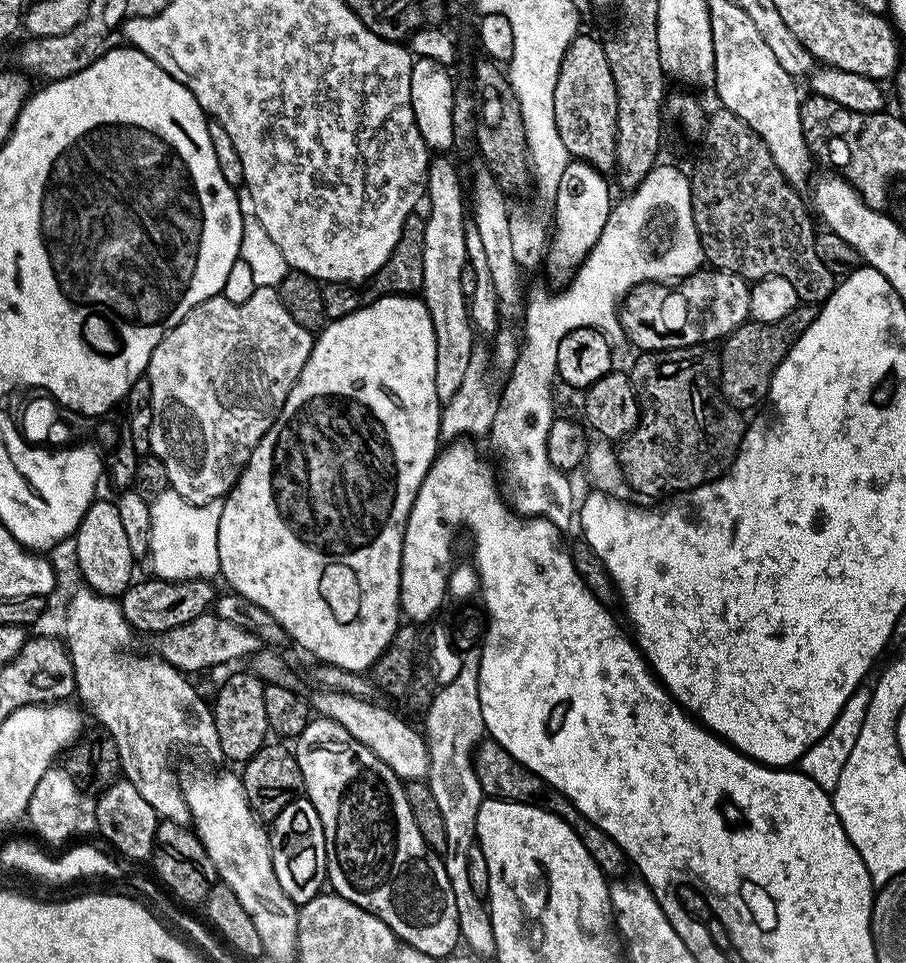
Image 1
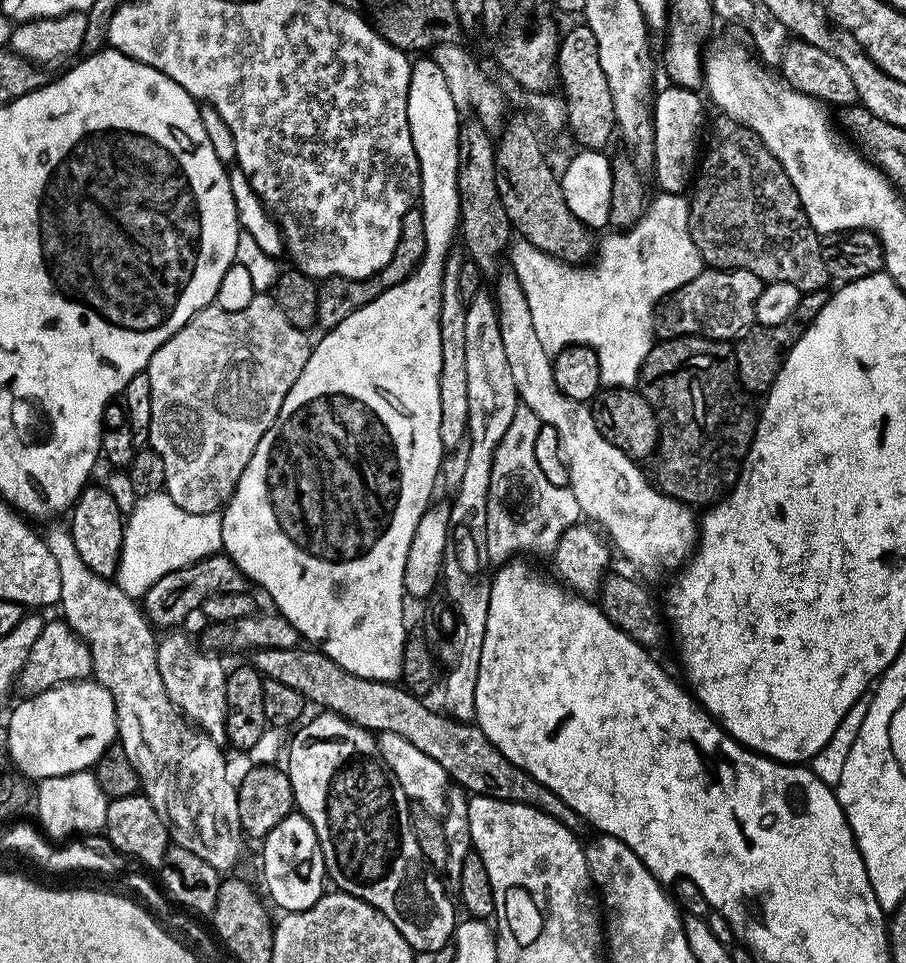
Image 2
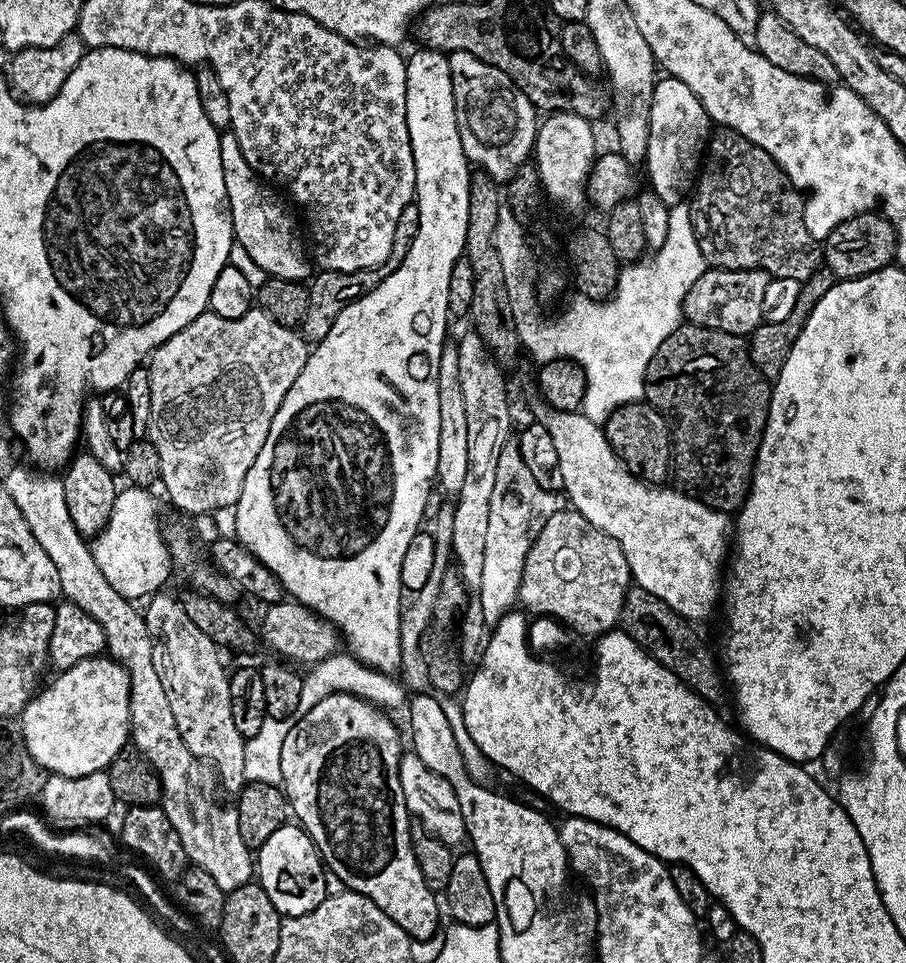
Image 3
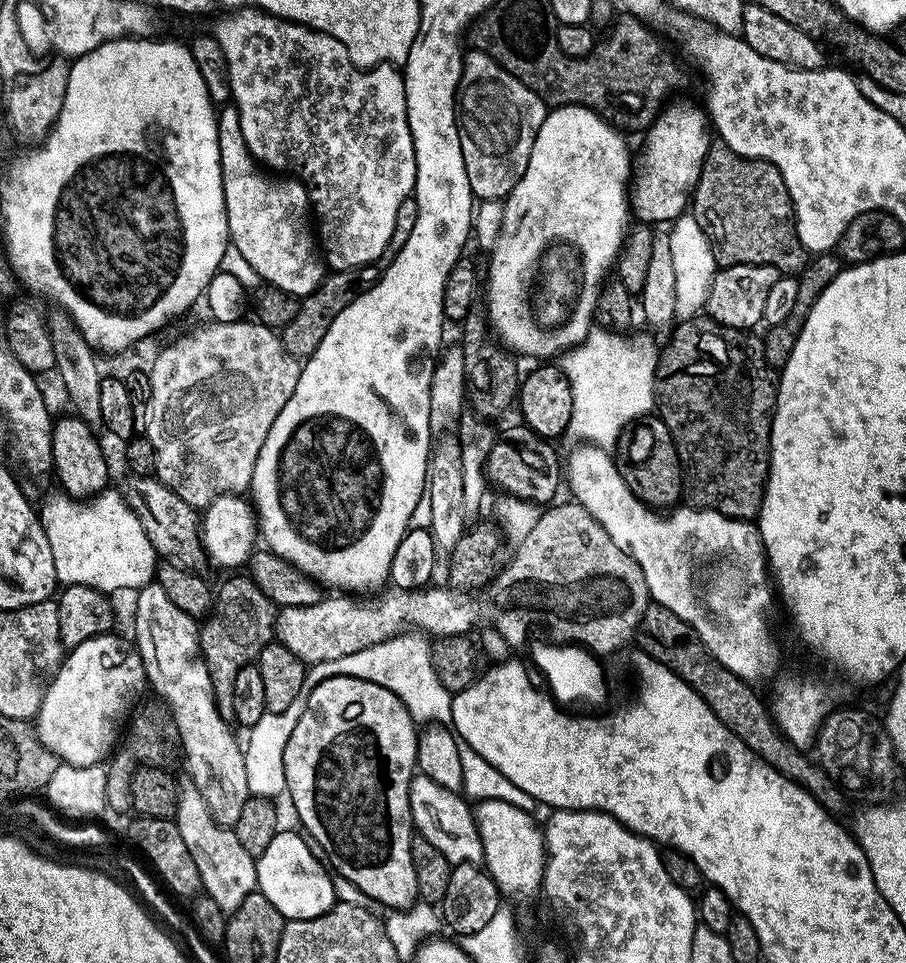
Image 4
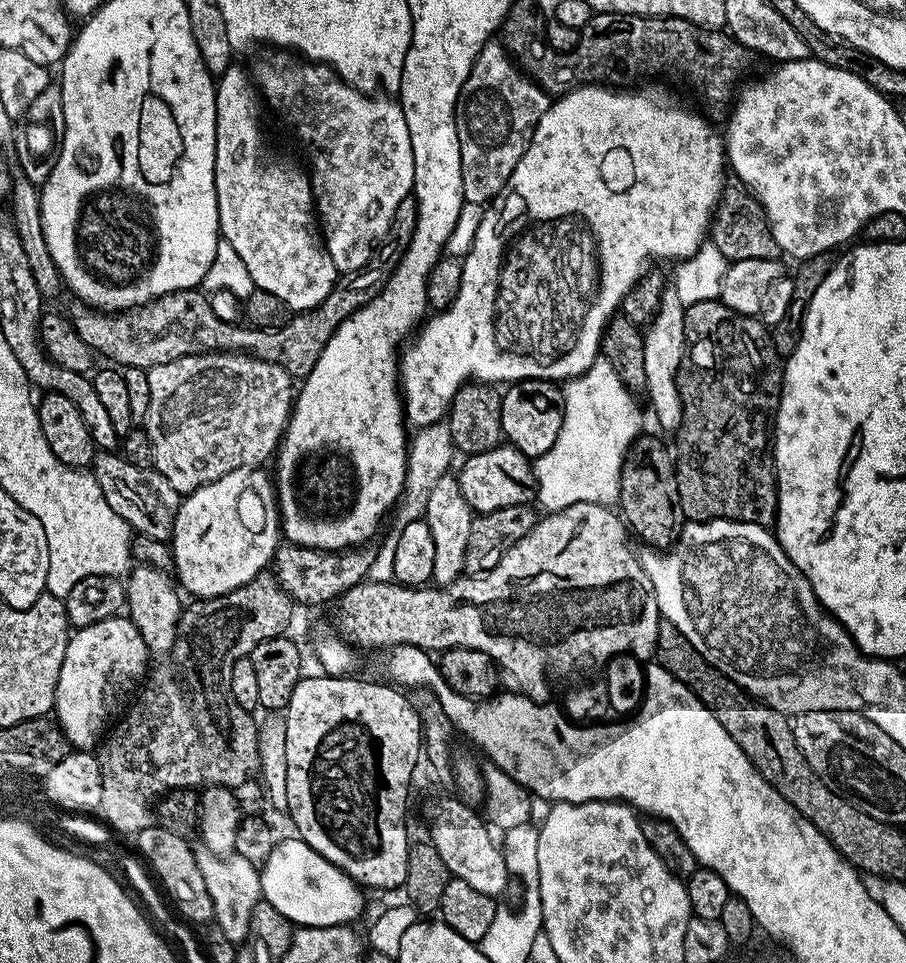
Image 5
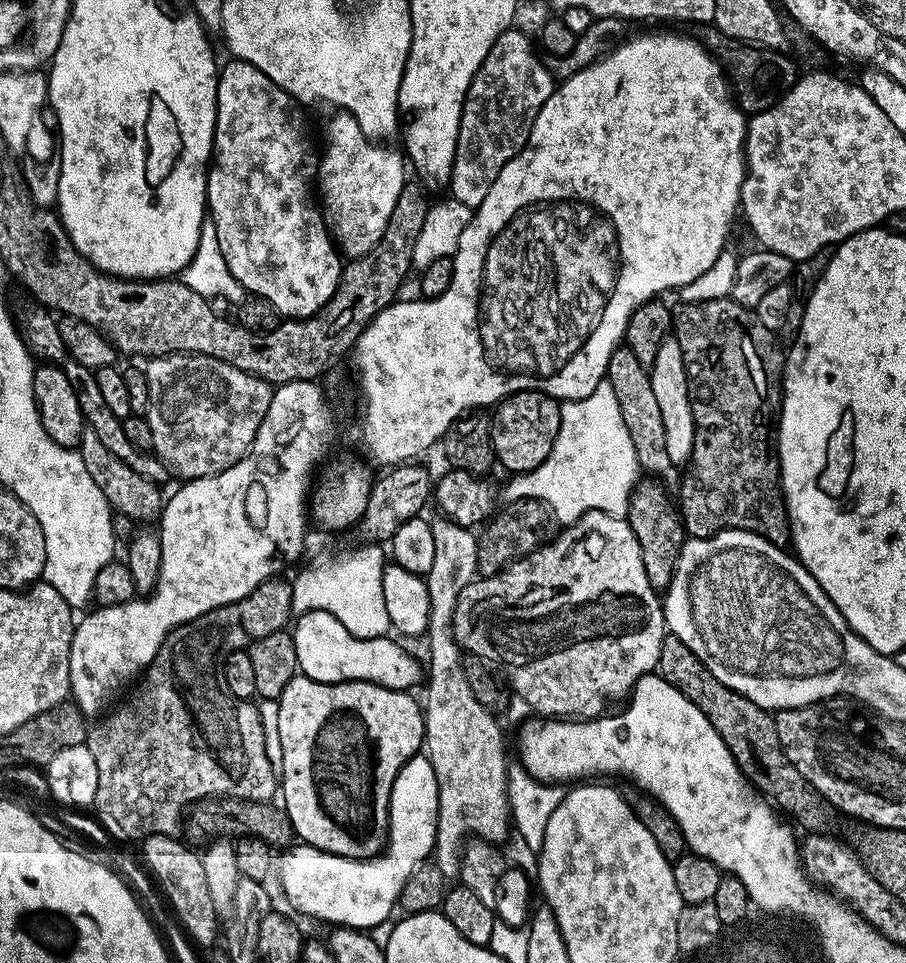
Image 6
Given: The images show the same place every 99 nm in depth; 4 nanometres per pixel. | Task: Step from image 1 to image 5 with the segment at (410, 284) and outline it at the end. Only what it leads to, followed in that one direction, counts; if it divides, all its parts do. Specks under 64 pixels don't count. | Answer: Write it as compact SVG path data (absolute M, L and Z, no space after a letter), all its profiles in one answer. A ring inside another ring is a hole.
M409 194L402 198L402 202L398 202L398 210L394 210L386 242L379 245L375 263L351 273L349 280L352 281L349 284L344 281L347 279L337 279L335 288L330 290L330 294L326 294L326 298L322 298L322 302L318 302L318 306L292 314L289 321L276 331L261 331L253 326L240 328L235 323L224 322L214 314L209 297L200 290L171 292L143 304L141 308L111 314L91 308L83 300L73 299L66 316L71 327L93 353L100 355L101 352L108 359L105 361L124 370L147 370L166 362L174 362L178 358L202 356L210 352L242 352L282 366L282 370L286 370L293 378L303 378L310 374L310 370L314 370L314 362L318 362L322 350L326 350L326 342L330 342L334 330L338 330L338 326L342 326L342 322L346 322L352 312L357 312L365 304L365 297L375 293L383 285L390 266L395 265L410 246L417 222L416 197Z

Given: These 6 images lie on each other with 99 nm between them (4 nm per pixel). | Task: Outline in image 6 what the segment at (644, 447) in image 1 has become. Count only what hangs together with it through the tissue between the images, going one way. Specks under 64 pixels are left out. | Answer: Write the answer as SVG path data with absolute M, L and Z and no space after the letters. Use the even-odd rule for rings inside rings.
M725 298L722 300L693 300L691 302L684 302L679 305L674 312L674 339L680 344L680 349L684 355L684 365L686 366L686 374L688 375L688 393L690 394L690 410L694 414L694 450L692 451L692 459L688 473L681 475L678 480L678 489L680 488L680 500L678 498L678 513L680 520L683 521L684 531L690 538L694 537L710 537L716 532L720 532L722 528L746 528L751 529L753 524L744 518L750 518L750 512L761 510L761 515L764 514L764 508L768 506L768 500L776 500L776 508L781 511L782 515L788 516L792 512L792 504L788 504L788 496L786 495L786 485L784 485L784 434L778 430L778 421L780 418L780 406L782 403L782 373L784 370L784 361L786 359L785 353L780 352L780 348L776 345L778 340L777 333L771 332L766 326L762 326L762 322L758 322L755 311L751 308L744 308L737 300Z

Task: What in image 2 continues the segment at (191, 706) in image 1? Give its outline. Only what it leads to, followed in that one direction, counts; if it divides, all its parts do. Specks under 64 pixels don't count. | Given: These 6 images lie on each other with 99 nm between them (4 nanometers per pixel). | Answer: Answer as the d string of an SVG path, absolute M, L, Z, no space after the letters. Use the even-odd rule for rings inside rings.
M52 524L48 532L43 533L43 537L50 554L54 554L58 562L58 574L62 577L62 594L58 605L59 611L64 611L61 612L62 619L88 644L92 655L92 676L96 683L108 688L114 698L118 744L138 774L143 795L148 797L154 810L158 810L175 844L198 854L198 858L205 862L210 862L216 872L231 873L235 869L232 867L240 860L242 833L236 784L228 777L228 764L220 753L221 745L212 741L205 732L193 727L167 696L156 657L158 636L141 605L124 593L119 584L109 577L94 574L94 570L90 570L90 566L78 558L71 527Z

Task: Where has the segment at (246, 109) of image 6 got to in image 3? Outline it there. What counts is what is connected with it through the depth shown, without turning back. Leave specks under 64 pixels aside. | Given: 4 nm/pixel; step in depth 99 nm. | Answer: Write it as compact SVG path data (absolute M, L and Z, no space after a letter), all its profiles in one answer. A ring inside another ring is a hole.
M231 130L220 132L220 157L222 178L226 182L228 195L228 215L232 218L235 243L241 244L250 253L250 258L254 258L254 262L262 266L265 277L307 281L310 276L310 256L306 251L305 241L303 244L299 234L295 232L296 220L292 217L291 210L284 205L285 197L275 187L261 180L248 165L246 158L242 158L238 138Z

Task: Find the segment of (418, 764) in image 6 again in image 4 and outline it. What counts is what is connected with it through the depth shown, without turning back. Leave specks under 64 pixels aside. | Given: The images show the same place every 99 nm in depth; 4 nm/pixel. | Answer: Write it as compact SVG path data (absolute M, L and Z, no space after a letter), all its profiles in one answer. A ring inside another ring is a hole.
M277 831L274 842L270 842L270 846L266 846L264 853L256 860L257 889L283 914L285 921L318 918L337 903L336 888L332 885L333 877L322 863L321 857L313 851L309 841L299 831L284 831Z

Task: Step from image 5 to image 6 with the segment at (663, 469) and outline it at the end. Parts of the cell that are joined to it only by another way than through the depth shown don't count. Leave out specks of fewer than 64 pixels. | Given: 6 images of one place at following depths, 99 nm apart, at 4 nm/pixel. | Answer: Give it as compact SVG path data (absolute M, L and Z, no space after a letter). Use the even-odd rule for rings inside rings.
M645 477L637 481L628 500L628 512L624 517L638 540L638 546L642 551L642 564L646 569L646 578L652 589L657 592L667 591L669 582L673 578L673 570L676 568L678 554L686 539L683 521L675 503L667 494L667 487L653 477Z

